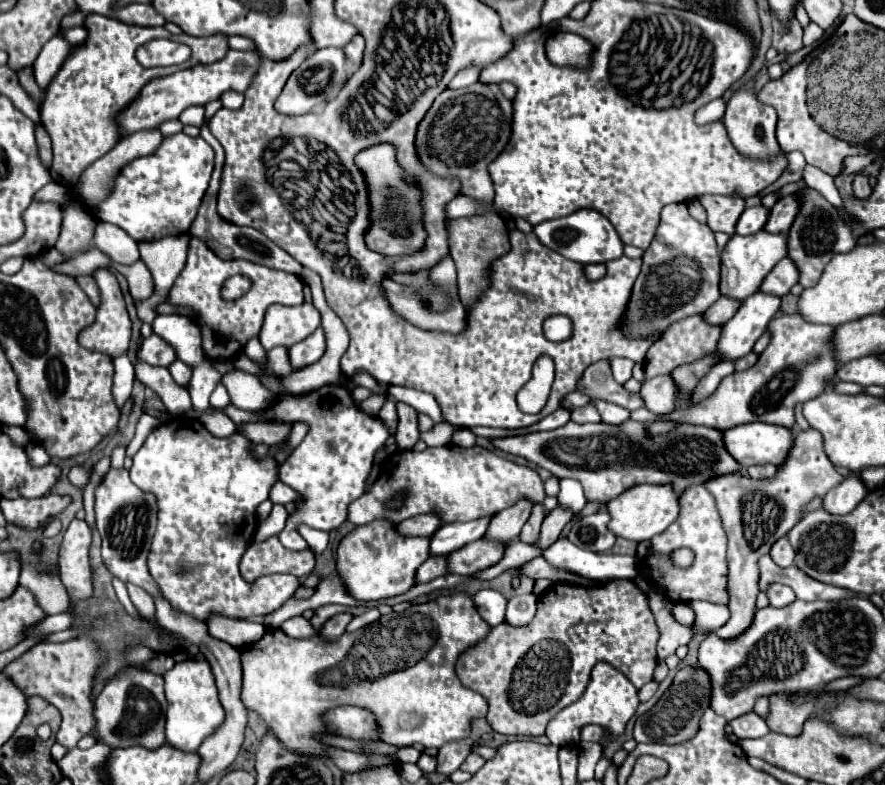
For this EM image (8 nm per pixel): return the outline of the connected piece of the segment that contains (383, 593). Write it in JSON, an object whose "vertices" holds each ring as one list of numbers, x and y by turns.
{"vertices":[[381,519,363,527,355,527,345,535,337,547,337,571,359,601,377,601,407,593,415,585,417,567,429,557,431,537,405,537,397,531,397,525]]}

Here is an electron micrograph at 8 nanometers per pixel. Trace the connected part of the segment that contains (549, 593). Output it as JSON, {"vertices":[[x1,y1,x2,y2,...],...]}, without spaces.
{"vertices":[[619,579,595,589,555,583,539,595,537,615,529,625,493,627,483,641,461,653,455,673,463,685,487,697,487,721,493,731,539,737,563,707,583,695,597,661,615,665,637,689,649,683,657,665,657,639,647,597,633,581]]}

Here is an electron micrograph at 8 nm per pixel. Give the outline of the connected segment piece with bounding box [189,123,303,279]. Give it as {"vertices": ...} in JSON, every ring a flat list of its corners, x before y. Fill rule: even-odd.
{"vertices":[[207,123,201,127,201,137,213,147,215,151,215,169,213,169,213,177,209,181,209,189,203,197,203,203,199,207,199,213,189,229,189,233,197,239,201,239,209,249,213,249,213,253,221,259,245,259,251,263,259,263,271,269,281,269,287,273,297,275,299,279,303,279,303,267,299,265,299,261,295,261,289,253,285,253,279,245,275,245,271,239,267,239,261,231,255,231,251,227,235,227,229,221,223,221,217,213,215,213,215,201,217,201,217,191,219,191,219,181,221,181,221,169,223,169,223,161,225,161,225,153,223,147,217,143,217,139,211,135,211,131,207,129]]}

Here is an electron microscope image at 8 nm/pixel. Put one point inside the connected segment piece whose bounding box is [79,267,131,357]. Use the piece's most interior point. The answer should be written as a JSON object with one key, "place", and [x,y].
{"place":[112,330]}

